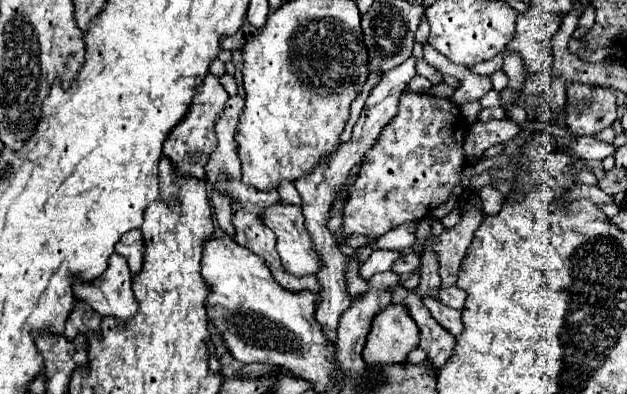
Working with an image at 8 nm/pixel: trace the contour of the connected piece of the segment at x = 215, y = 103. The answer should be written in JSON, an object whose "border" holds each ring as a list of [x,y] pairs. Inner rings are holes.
{"border":[[[212,74],[206,76],[206,84],[202,84],[200,94],[194,98],[194,104],[192,104],[190,112],[186,114],[186,120],[182,120],[182,124],[178,124],[178,128],[174,128],[174,132],[170,132],[170,136],[164,144],[164,156],[174,164],[176,172],[180,176],[204,180],[204,176],[206,176],[204,166],[206,166],[210,154],[216,150],[216,144],[218,144],[214,124],[216,124],[218,116],[222,114],[226,100],[228,100],[228,94],[222,88],[220,80]]]}

